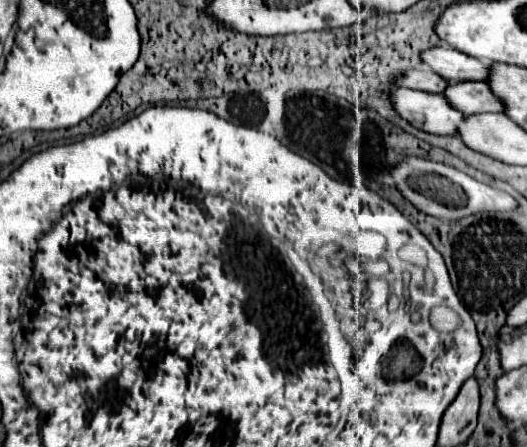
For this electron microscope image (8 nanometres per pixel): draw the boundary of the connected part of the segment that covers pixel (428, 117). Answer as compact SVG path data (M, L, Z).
M400 87L390 99L394 99L394 109L400 117L426 133L456 135L464 121L464 115L454 109L444 95Z

